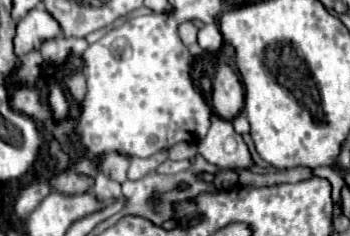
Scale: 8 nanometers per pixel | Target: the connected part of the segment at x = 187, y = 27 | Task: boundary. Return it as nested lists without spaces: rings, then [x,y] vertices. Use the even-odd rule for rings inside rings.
[[[185,22],[179,26],[179,36],[185,42],[185,46],[197,44],[197,32],[199,32],[199,28],[193,22]]]

